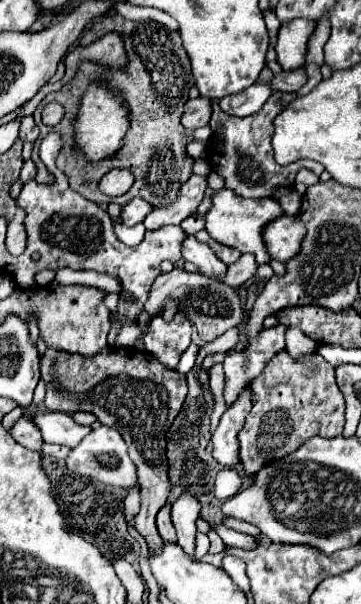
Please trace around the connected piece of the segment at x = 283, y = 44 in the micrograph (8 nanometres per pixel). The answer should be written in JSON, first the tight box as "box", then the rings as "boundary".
{"box":[275,18,315,70],"boundary":[[[303,18],[291,20],[281,26],[275,52],[277,62],[283,66],[283,70],[297,70],[305,64],[305,48],[313,30],[315,22]]]}

